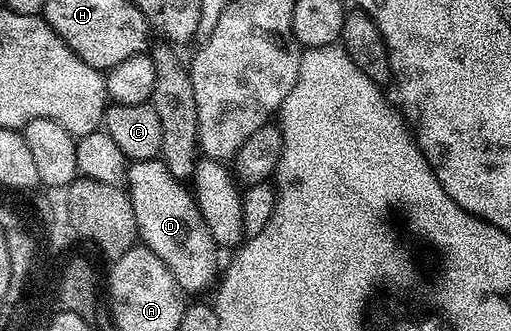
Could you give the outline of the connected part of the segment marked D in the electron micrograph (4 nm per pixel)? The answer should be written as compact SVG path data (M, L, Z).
M162 158L140 159L128 166L125 190L131 197L142 246L161 257L169 273L173 273L179 288L185 293L203 291L206 287L214 288L221 271L220 252L188 184L173 177Z

